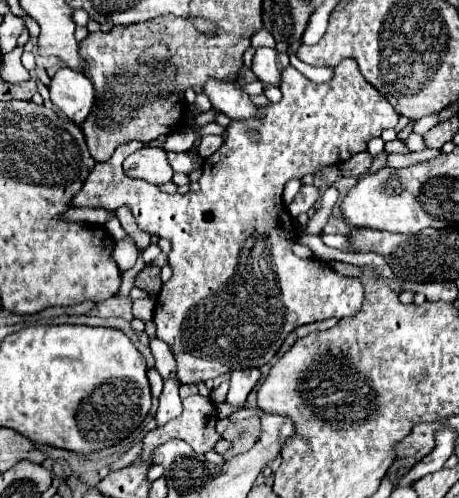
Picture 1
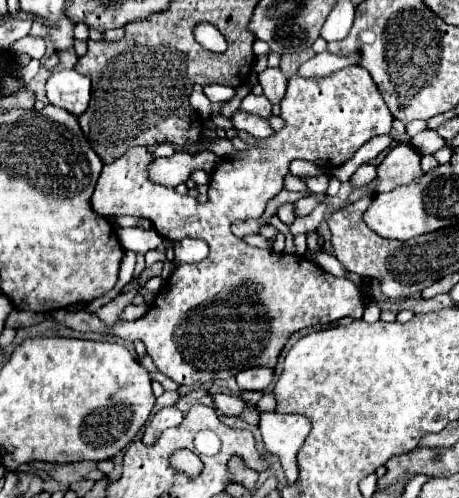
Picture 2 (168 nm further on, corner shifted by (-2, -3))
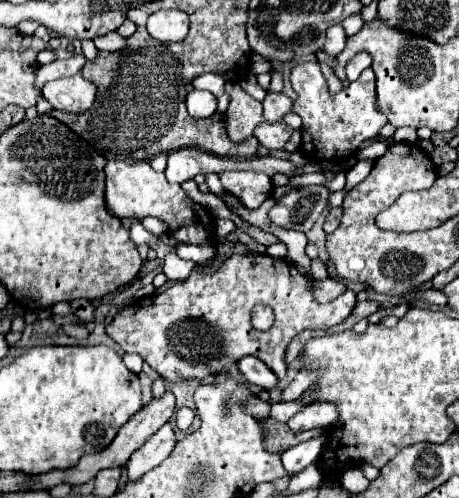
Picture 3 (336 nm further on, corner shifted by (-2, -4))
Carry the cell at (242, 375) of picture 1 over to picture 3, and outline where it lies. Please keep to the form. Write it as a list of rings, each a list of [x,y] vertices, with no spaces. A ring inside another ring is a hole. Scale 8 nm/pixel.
[[[247,356],[247,358],[239,360],[237,366],[239,366],[239,374],[243,376],[243,380],[249,384],[255,384],[259,388],[271,390],[279,382],[277,376],[255,356]]]

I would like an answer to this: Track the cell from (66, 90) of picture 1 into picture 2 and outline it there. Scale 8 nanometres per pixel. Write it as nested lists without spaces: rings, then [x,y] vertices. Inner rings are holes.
[[[75,69],[53,71],[47,81],[47,97],[51,105],[63,107],[73,115],[81,115],[91,99],[91,81]]]

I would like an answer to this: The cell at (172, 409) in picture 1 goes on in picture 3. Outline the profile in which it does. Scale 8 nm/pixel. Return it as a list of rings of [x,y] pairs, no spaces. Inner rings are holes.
[[[163,424],[129,460],[127,470],[129,470],[129,480],[141,478],[145,472],[161,464],[161,460],[167,458],[167,454],[175,446],[175,430],[173,424]]]

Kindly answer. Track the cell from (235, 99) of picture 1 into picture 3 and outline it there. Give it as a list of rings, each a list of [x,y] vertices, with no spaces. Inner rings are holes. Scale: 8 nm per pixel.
[[[261,122],[259,126],[255,126],[253,136],[267,150],[273,150],[273,148],[281,150],[285,146],[285,142],[291,138],[291,132],[293,132],[293,128],[287,128],[285,122],[281,122],[281,124],[265,124],[265,122]]]

